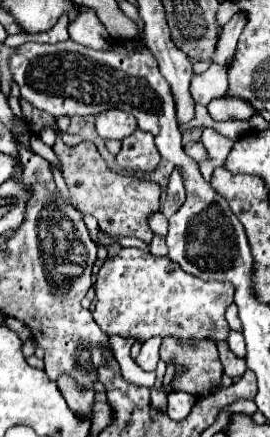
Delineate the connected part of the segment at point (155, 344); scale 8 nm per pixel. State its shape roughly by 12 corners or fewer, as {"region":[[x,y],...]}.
{"region":[[159,337],[143,343],[135,363],[155,371],[159,363]]}

